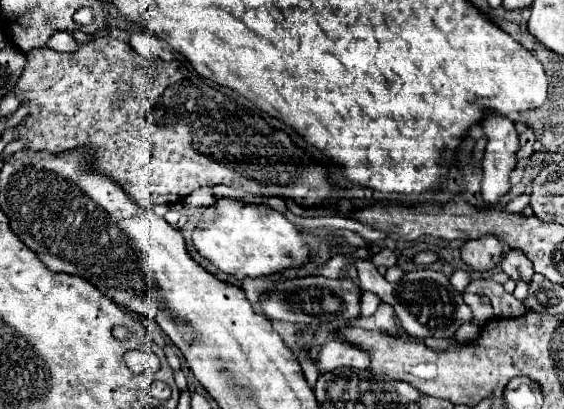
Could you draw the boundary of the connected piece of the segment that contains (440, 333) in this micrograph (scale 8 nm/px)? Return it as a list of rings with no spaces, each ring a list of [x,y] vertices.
[[[358,259],[354,265],[358,269],[358,279],[360,279],[362,291],[372,291],[372,293],[380,295],[380,299],[394,309],[406,335],[410,335],[414,339],[424,339],[424,337],[438,337],[438,339],[444,337],[446,339],[448,335],[452,337],[462,323],[472,321],[472,311],[462,301],[462,295],[456,293],[454,287],[450,285],[448,277],[444,277],[438,271],[416,269],[412,273],[406,273],[398,283],[388,283],[370,261]]]

